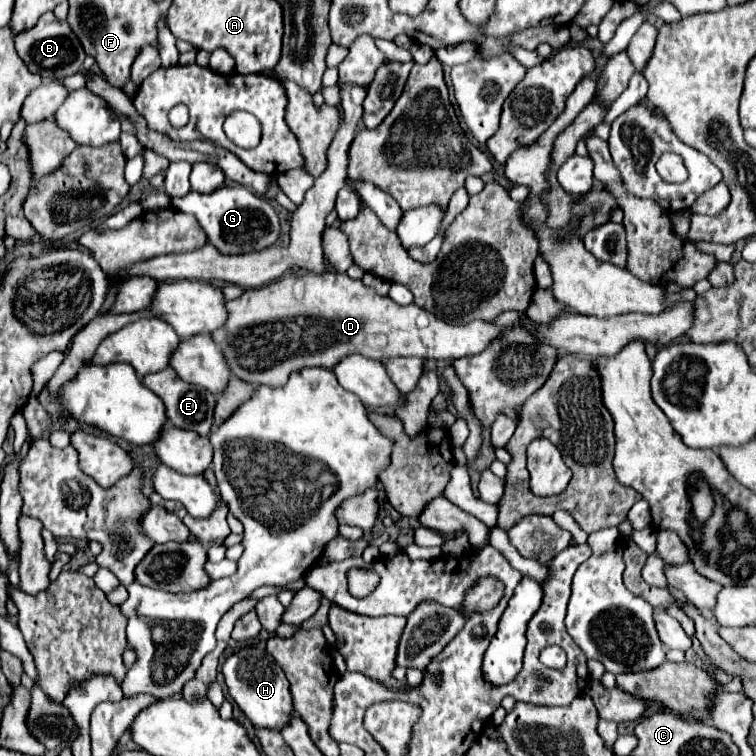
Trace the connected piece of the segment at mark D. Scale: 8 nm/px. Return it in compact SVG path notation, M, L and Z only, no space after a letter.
M303 273L285 275L281 281L273 281L261 289L245 289L245 293L233 301L227 301L229 317L223 327L219 327L211 337L219 345L231 373L247 383L281 387L289 373L303 367L327 367L331 369L341 357L359 353L371 359L385 357L421 357L421 359L459 359L481 353L491 341L499 339L503 333L511 331L517 323L497 325L493 321L471 321L467 325L449 325L437 319L433 313L419 309L417 305L399 307L389 297L379 297L363 281L351 279L345 273Z

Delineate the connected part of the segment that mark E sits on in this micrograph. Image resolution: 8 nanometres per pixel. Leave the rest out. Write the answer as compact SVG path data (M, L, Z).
M163 369L159 373L151 373L143 377L143 385L149 387L153 393L159 395L159 399L165 403L167 409L167 419L175 427L181 429L191 429L199 435L209 435L211 425L213 425L213 407L215 407L215 395L209 393L207 389L201 389L199 385L191 385L181 381L173 369Z

